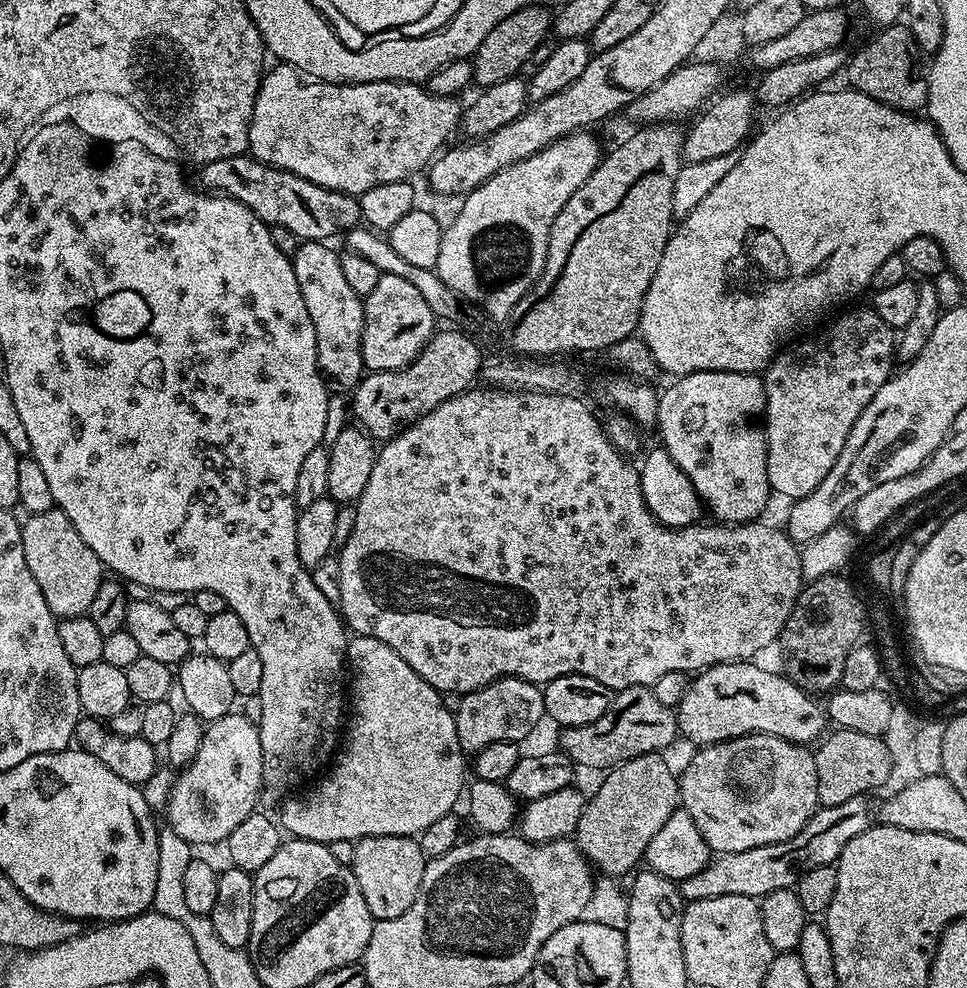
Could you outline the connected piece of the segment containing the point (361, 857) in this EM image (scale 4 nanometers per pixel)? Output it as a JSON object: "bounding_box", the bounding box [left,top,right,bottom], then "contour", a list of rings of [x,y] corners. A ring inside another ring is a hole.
{"bounding_box":[350,836,426,921],"contour":[[[367,836],[365,840],[355,841],[355,845],[354,862],[350,867],[358,882],[358,890],[362,890],[362,898],[366,898],[366,906],[370,906],[373,921],[389,920],[398,918],[398,914],[406,914],[406,910],[414,906],[414,898],[418,898],[426,863],[419,839],[410,836]]]}

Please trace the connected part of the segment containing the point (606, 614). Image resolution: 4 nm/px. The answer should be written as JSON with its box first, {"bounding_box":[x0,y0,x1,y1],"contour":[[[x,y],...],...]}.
{"bounding_box":[338,386,805,696],"contour":[[[473,386],[465,391],[451,396],[450,399],[432,408],[420,420],[415,420],[409,424],[404,431],[399,432],[391,440],[387,441],[377,451],[374,470],[370,470],[370,478],[366,481],[366,490],[362,490],[359,500],[355,501],[358,518],[354,521],[354,530],[350,533],[350,538],[339,545],[338,559],[338,590],[340,599],[338,610],[342,619],[355,635],[378,638],[378,642],[386,642],[392,647],[400,657],[406,661],[406,666],[414,670],[430,686],[434,686],[442,694],[455,694],[465,696],[467,692],[478,690],[490,682],[502,679],[503,676],[517,676],[531,684],[546,685],[554,678],[562,678],[570,674],[582,674],[594,678],[594,682],[602,682],[602,686],[613,690],[621,688],[633,688],[634,686],[651,686],[662,678],[662,674],[671,672],[683,672],[695,674],[715,664],[730,664],[734,660],[745,662],[756,658],[763,648],[768,648],[777,643],[780,639],[780,632],[786,626],[786,618],[796,605],[796,599],[800,596],[800,589],[805,583],[802,574],[802,562],[800,561],[801,549],[795,540],[788,537],[787,531],[783,527],[771,528],[765,522],[749,522],[747,524],[722,524],[719,522],[697,522],[685,528],[668,528],[664,524],[659,524],[650,514],[646,502],[642,498],[642,486],[640,485],[640,473],[635,463],[631,464],[631,459],[626,458],[625,453],[612,445],[612,439],[608,436],[605,425],[596,421],[596,416],[579,400],[579,395],[565,394],[562,392],[530,392],[527,390],[513,390],[511,388],[493,388],[491,386]]]}

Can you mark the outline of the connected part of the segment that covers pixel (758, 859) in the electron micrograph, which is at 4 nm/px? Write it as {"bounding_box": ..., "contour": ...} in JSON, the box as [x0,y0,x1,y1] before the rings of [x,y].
{"bounding_box":[679,796,870,902],"contour":[[[855,796],[850,798],[850,802],[838,802],[838,806],[817,807],[815,814],[808,819],[806,826],[802,826],[802,830],[798,830],[798,834],[794,834],[794,838],[754,846],[754,850],[713,855],[706,867],[698,870],[698,874],[690,874],[690,878],[679,881],[681,896],[688,902],[719,896],[759,898],[774,890],[795,889],[806,870],[814,870],[814,866],[835,865],[846,842],[850,842],[850,838],[858,838],[858,834],[870,827],[866,801],[864,796]]]}

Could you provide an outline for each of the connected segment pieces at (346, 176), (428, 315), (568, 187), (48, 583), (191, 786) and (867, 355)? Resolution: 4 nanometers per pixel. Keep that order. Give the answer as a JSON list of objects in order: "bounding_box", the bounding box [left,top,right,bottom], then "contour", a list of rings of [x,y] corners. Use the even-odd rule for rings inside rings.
[{"bounding_box":[248,62,462,198],"contour":[[[283,62],[273,65],[260,78],[260,89],[250,118],[248,152],[263,164],[357,198],[378,184],[408,180],[411,172],[420,167],[423,169],[449,143],[448,135],[457,131],[462,115],[462,104],[457,97],[436,90],[427,92],[420,82],[383,80],[335,84],[314,78],[298,70],[298,66]]]},{"bounding_box":[360,272,438,372],"contour":[[[385,272],[378,278],[378,286],[374,286],[374,290],[370,290],[370,294],[363,297],[363,302],[364,325],[360,341],[365,369],[393,372],[395,368],[412,364],[438,324],[417,287],[406,282],[404,278],[398,278],[398,274]]]},{"bounding_box":[435,130,602,321],"contour":[[[581,130],[579,132],[570,132],[567,136],[558,138],[553,144],[546,145],[540,152],[530,154],[524,160],[514,162],[510,166],[506,166],[501,172],[495,172],[485,184],[479,184],[473,192],[467,193],[463,197],[460,209],[456,212],[456,217],[444,228],[444,237],[442,238],[442,250],[438,254],[438,262],[435,266],[435,272],[440,276],[442,282],[456,292],[461,301],[469,300],[472,304],[477,304],[486,315],[492,320],[507,321],[509,314],[514,310],[514,306],[525,296],[526,293],[532,291],[532,285],[536,283],[536,279],[542,274],[542,270],[546,264],[546,250],[550,242],[550,226],[554,222],[554,218],[558,218],[558,210],[562,210],[562,206],[566,206],[566,202],[570,202],[570,194],[574,194],[574,190],[578,190],[578,186],[582,186],[590,173],[597,168],[602,159],[602,151],[600,152],[600,144],[591,136],[592,132]]]},{"bounding_box":[20,506,106,618],"contour":[[[54,506],[45,512],[33,512],[27,519],[20,526],[22,554],[26,554],[26,566],[30,566],[30,574],[34,574],[46,606],[50,606],[57,618],[87,614],[94,594],[98,594],[98,586],[106,579],[104,563],[82,542],[82,534],[74,530],[74,522],[60,508]]]},{"bounding_box":[166,711,263,846],"contour":[[[230,711],[221,720],[211,721],[207,725],[206,747],[200,748],[193,760],[173,779],[166,805],[167,827],[178,834],[178,838],[193,846],[227,841],[234,826],[238,826],[238,822],[242,822],[242,818],[246,818],[251,812],[257,811],[256,799],[261,799],[263,782],[260,729],[244,717],[243,711]]]},{"bounding_box":[762,306,897,501],"contour":[[[864,306],[864,308],[854,309],[853,312],[842,313],[829,328],[822,329],[817,336],[812,336],[809,340],[799,340],[789,343],[787,347],[777,352],[762,376],[764,381],[763,422],[768,437],[768,484],[777,497],[779,495],[788,496],[789,501],[801,500],[806,494],[810,494],[810,490],[814,490],[814,486],[818,486],[818,482],[822,482],[822,478],[826,478],[826,474],[830,474],[830,466],[834,466],[838,454],[842,452],[842,446],[846,442],[858,414],[862,414],[862,410],[870,402],[870,398],[874,398],[874,394],[878,394],[878,390],[886,383],[888,377],[893,375],[892,364],[894,365],[897,337],[894,335],[894,329],[886,326],[886,322],[882,322],[882,318],[878,318],[878,314],[871,306]]]}]

